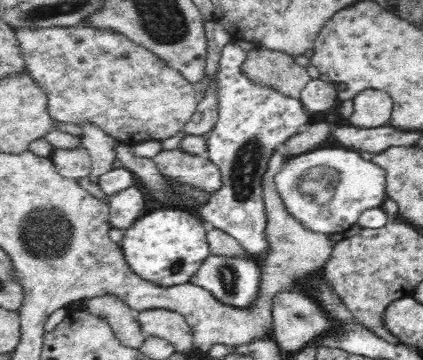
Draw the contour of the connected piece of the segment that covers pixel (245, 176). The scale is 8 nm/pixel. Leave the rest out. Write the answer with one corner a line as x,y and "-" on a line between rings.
235,38
227,42
219,60
221,118
217,128
209,136
207,156
221,170
221,186
213,192
207,204
191,212
207,228
231,234
249,254
249,258
235,260
209,256
199,268
199,272
191,278
191,284
209,290
211,296
225,306
245,310
251,308
259,298
257,294
261,284
261,270
257,268
255,258
267,256
271,250
271,242
267,242
267,212
263,202
263,174
267,172
267,162
273,158
275,148
283,148
287,138
311,126
311,114
303,110
303,104
297,98
289,98
271,88
251,84
241,70
247,52
235,42

